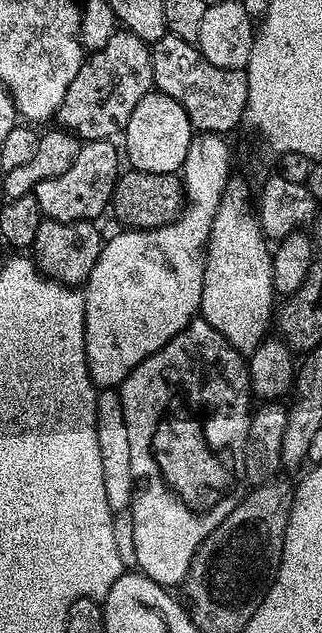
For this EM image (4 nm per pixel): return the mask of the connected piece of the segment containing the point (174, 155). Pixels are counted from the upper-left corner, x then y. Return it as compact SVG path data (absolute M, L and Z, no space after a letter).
M154 89L143 97L140 105L132 109L132 117L128 117L128 125L124 132L124 155L130 158L129 166L144 173L181 172L190 152L190 142L196 137L196 132L190 125L190 118L184 108L172 96L164 95Z

